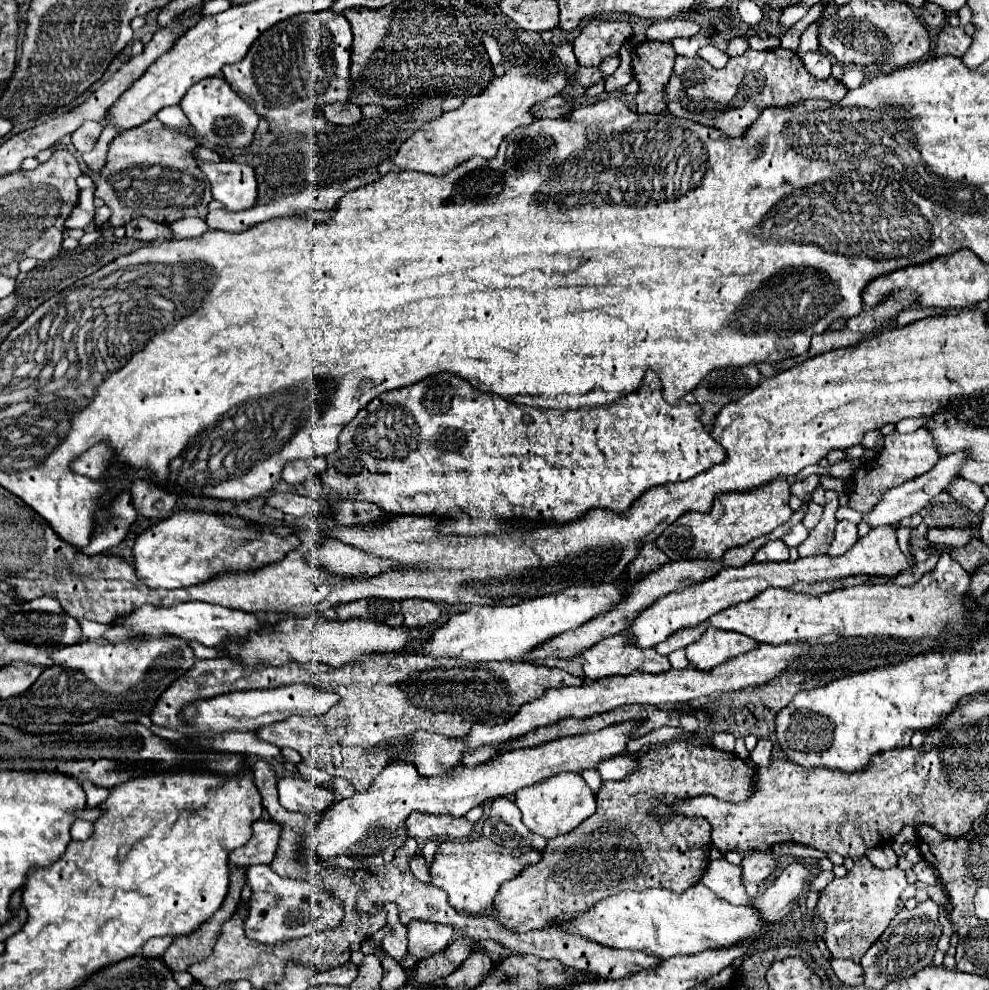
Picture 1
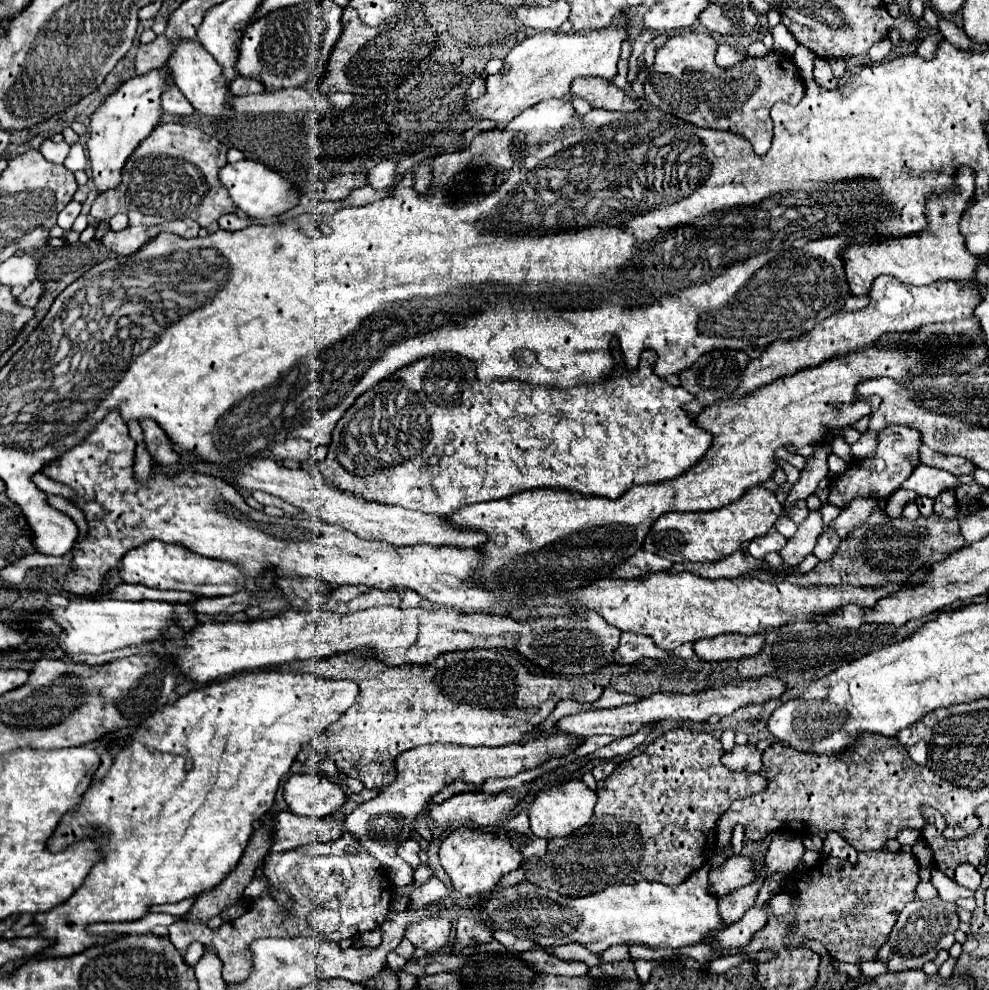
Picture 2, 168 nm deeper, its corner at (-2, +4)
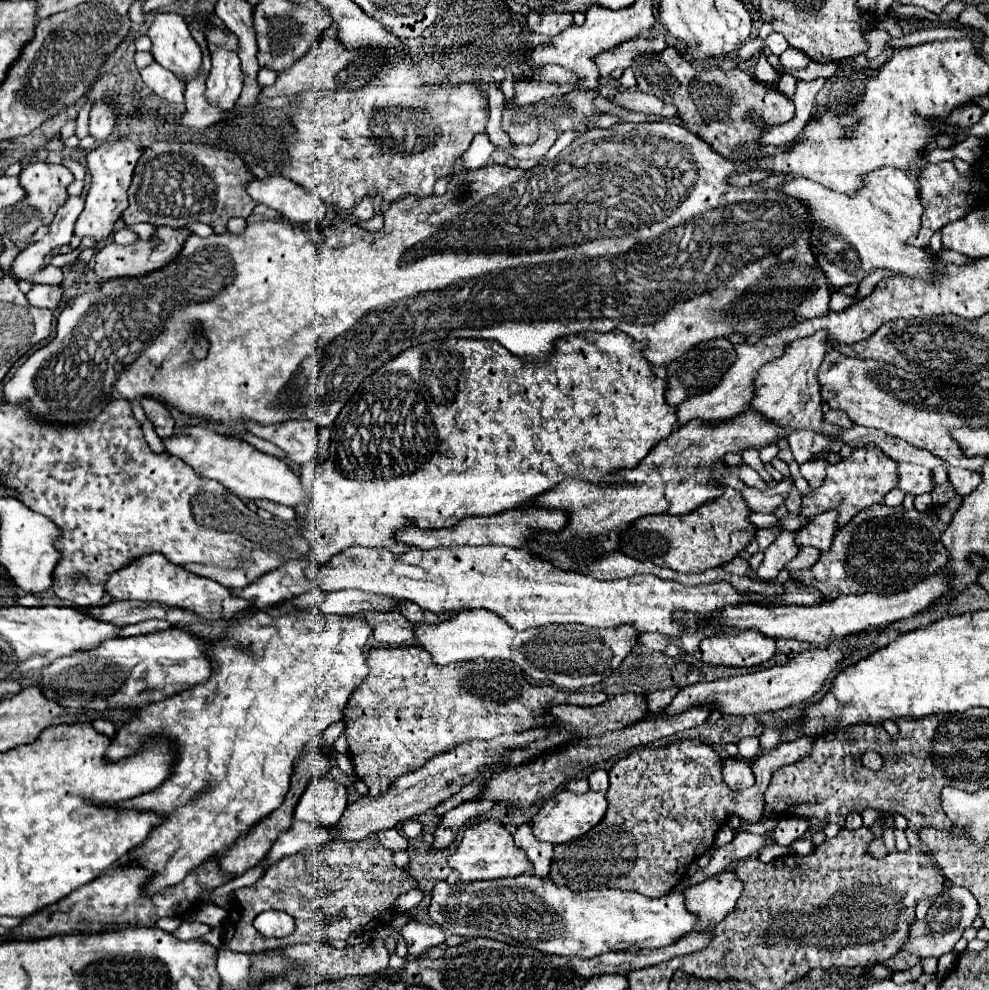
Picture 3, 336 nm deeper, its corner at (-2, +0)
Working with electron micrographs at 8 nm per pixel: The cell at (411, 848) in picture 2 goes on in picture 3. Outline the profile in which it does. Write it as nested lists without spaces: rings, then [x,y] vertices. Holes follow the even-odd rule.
[[[388,828],[376,834],[380,838],[380,844],[392,852],[404,852],[408,848],[408,840],[396,830],[396,828]]]

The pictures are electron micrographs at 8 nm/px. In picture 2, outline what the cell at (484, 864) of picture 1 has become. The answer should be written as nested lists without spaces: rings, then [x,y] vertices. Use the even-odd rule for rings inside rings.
[[[462,826],[440,844],[440,862],[462,896],[478,896],[480,892],[494,888],[502,876],[520,866],[520,852],[506,840],[500,840],[492,830]]]

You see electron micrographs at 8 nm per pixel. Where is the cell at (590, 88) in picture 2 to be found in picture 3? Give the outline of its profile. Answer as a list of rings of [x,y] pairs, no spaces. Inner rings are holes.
[[[632,88],[618,90],[618,94],[612,96],[610,102],[616,104],[616,106],[622,106],[626,110],[632,110],[632,112],[656,114],[656,116],[662,116],[662,118],[672,118],[676,114],[674,106],[668,106],[662,100],[658,100],[656,96],[650,96],[650,94],[632,90]]]

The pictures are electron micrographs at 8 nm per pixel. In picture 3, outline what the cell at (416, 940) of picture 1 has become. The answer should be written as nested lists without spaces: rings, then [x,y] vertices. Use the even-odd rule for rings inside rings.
[[[408,920],[402,926],[400,934],[406,940],[406,948],[408,948],[410,956],[420,956],[426,948],[430,948],[430,946],[442,946],[446,942],[446,936],[444,936],[442,928],[420,924],[416,920]]]

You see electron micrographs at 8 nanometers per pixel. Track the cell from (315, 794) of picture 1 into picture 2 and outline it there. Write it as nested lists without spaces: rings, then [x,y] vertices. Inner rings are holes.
[[[292,774],[284,786],[284,800],[298,816],[324,818],[344,804],[346,794],[320,774]]]

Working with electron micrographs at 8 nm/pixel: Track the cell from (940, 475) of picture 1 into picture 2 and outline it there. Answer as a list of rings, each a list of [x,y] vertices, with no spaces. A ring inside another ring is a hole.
[[[856,498],[850,500],[846,508],[842,508],[842,512],[832,520],[830,528],[840,536],[846,538],[848,532],[852,532],[854,528],[858,528],[860,524],[864,524],[864,520],[868,518],[868,514],[872,512],[872,508],[876,508],[878,502],[870,500],[870,498]]]

